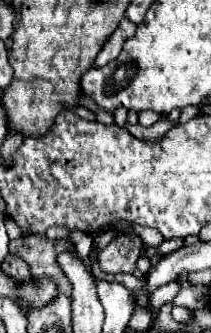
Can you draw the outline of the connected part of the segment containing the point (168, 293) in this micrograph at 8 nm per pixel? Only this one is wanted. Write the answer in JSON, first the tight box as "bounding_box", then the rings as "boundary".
{"bounding_box":[150,282,180,310],"boundary":[[[170,282],[170,284],[164,284],[164,286],[156,288],[156,290],[150,294],[150,306],[152,306],[154,310],[158,310],[162,304],[172,302],[174,296],[178,294],[178,290],[180,290],[180,288],[178,288],[176,282]]]}

